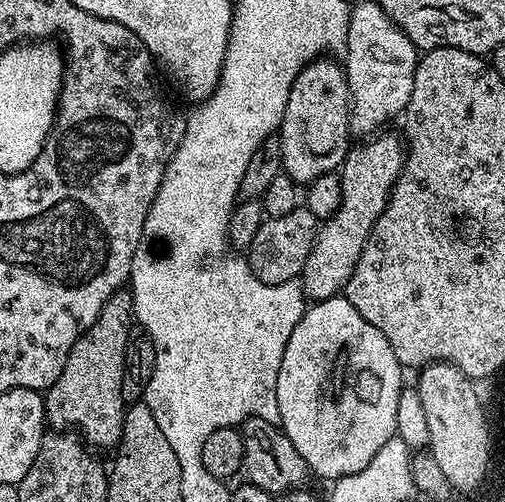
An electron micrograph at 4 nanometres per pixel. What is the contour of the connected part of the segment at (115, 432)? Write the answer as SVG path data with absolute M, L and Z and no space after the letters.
M130 292L114 293L101 307L101 315L73 343L61 375L47 388L43 398L45 421L52 430L74 431L96 450L114 450L118 446L123 438L125 412L121 379L125 375L125 351L133 332L134 315Z

